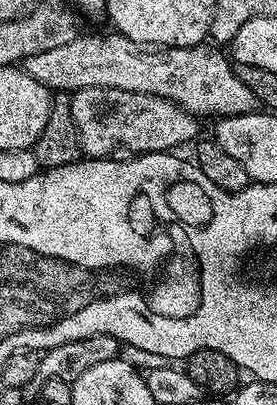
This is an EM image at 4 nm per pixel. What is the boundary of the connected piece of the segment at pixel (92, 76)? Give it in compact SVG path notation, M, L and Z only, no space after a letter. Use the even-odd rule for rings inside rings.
M118 33L111 35L83 35L76 34L69 45L60 45L57 49L49 49L45 53L37 53L33 57L23 60L21 66L41 85L45 85L52 93L74 93L90 87L112 87L136 91L146 95L165 97L173 101L178 107L183 107L188 113L196 117L203 115L248 115L251 111L260 110L261 104L255 96L255 91L238 75L231 71L233 63L226 54L223 55L218 46L200 45L197 47L159 47L155 43L133 41L129 37Z

